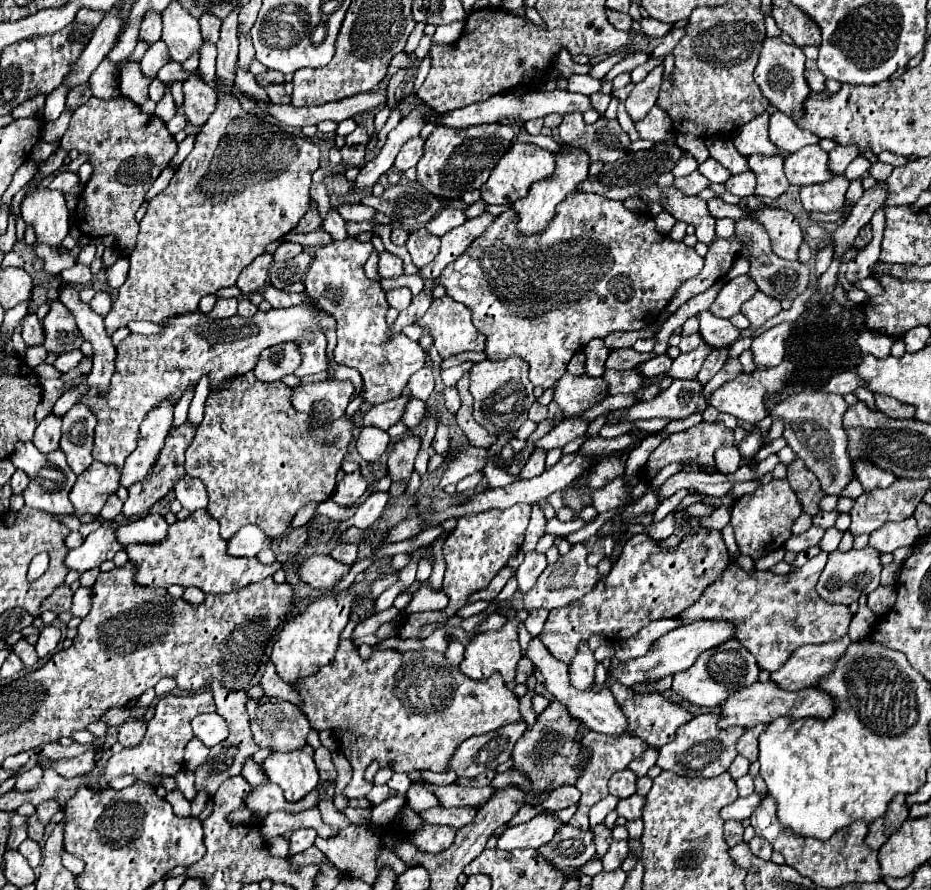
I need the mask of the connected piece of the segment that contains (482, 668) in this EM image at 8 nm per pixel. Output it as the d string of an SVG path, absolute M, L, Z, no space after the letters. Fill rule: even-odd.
M521 610L513 619L509 619L501 629L473 635L473 639L465 645L465 657L459 665L459 669L471 679L487 679L491 673L501 671L505 681L513 681L515 679L515 665L521 659L519 643L517 643L517 623L523 623L528 615L528 610Z

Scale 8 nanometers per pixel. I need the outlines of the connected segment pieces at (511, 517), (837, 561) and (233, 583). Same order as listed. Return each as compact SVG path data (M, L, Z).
M513 505L509 509L491 509L487 513L479 515L469 515L461 517L455 525L455 529L447 535L443 543L443 555L445 555L445 581L443 581L443 591L449 597L449 607L443 611L429 611L429 613L413 613L409 619L399 627L399 639L417 639L419 629L425 623L439 623L443 627L443 621L447 617L453 617L457 609L461 609L467 601L467 597L475 591L481 591L489 585L489 581L499 573L499 569L505 567L507 559L519 551L523 545L525 529L529 523L531 515L531 505Z
M869 545L863 549L851 549L851 551L831 551L827 565L817 581L817 593L823 601L827 603L841 603L841 605L851 605L857 601L861 595L869 595L873 589L879 587L879 573L883 569L879 561L881 553L875 553Z
M203 509L193 511L185 521L177 521L169 527L165 541L155 545L127 545L129 561L137 567L135 585L141 587L199 587L203 593L229 593L249 583L263 581L273 575L281 563L263 565L257 559L241 559L227 555L227 541L219 535L219 523Z

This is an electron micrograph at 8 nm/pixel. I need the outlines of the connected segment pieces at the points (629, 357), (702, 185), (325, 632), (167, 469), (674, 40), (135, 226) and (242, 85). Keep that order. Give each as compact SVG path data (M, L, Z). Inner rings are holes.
M617 348L611 351L611 355L605 361L605 371L607 369L617 369L617 371L629 370L639 363L655 357L653 353L639 353L633 348Z
M693 171L687 177L679 177L675 179L675 187L679 191L683 191L685 195L699 195L703 189L707 189L711 185L711 181L707 177L703 177L699 171Z
M353 589L341 591L337 595L317 597L313 603L309 603L305 607L305 611L301 611L299 615L295 615L293 619L289 619L283 625L279 637L273 645L273 653L271 653L271 659L283 681L293 683L297 679L315 675L323 665L329 665L333 661L337 645L339 645L339 635L345 629L345 625L349 623L353 599L355 599Z
M183 423L179 429L175 429L173 433L169 433L169 437L167 437L167 441L165 441L165 445L163 445L163 449L159 453L159 459L157 459L153 471L147 475L145 481L139 481L139 483L135 483L135 485L129 487L129 499L123 503L123 515L127 519L147 513L151 509L151 505L157 503L159 499L163 499L175 487L175 483L185 475L185 469L183 469L183 461L185 459L183 459L183 455L185 455L185 449L191 445L191 441L195 437L195 431L197 429L193 425Z
M683 27L681 29L671 29L667 35L661 37L661 43L653 51L653 57L665 57L669 51L675 49L675 45L681 41L681 37L683 37Z
M89 99L83 103L71 117L69 129L61 139L61 147L77 149L79 153L89 153L89 163L93 165L93 175L85 185L75 211L75 221L82 234L93 238L103 237L113 233L117 237L117 251L121 257L129 257L135 247L135 237L139 231L139 223L135 221L135 213L141 207L147 189L165 169L169 159L177 153L177 143L173 135L167 131L163 121L157 115L141 113L139 107L129 99Z
M239 65L235 67L235 85L239 85L239 89L243 91L251 91L253 95L259 95L259 99L263 99L263 101L269 101L267 99L267 93L265 93L265 89L263 87L259 87L257 83L255 83L255 77L253 77L253 73L251 71L243 71Z

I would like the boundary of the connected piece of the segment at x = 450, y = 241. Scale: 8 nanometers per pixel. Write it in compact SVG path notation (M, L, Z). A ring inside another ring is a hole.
M481 213L479 217L473 217L473 219L465 221L463 225L445 233L441 237L439 255L427 267L423 267L419 271L419 275L423 279L439 277L441 271L445 269L445 265L455 261L471 245L471 241L475 241L475 237L479 237L479 233L485 233L485 229L487 229L487 225L491 225L491 221L495 221L495 217L491 213Z

